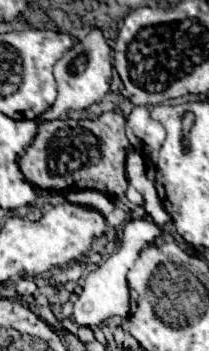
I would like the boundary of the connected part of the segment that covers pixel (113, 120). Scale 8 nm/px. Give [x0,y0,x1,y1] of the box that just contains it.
[19,112,129,198]

